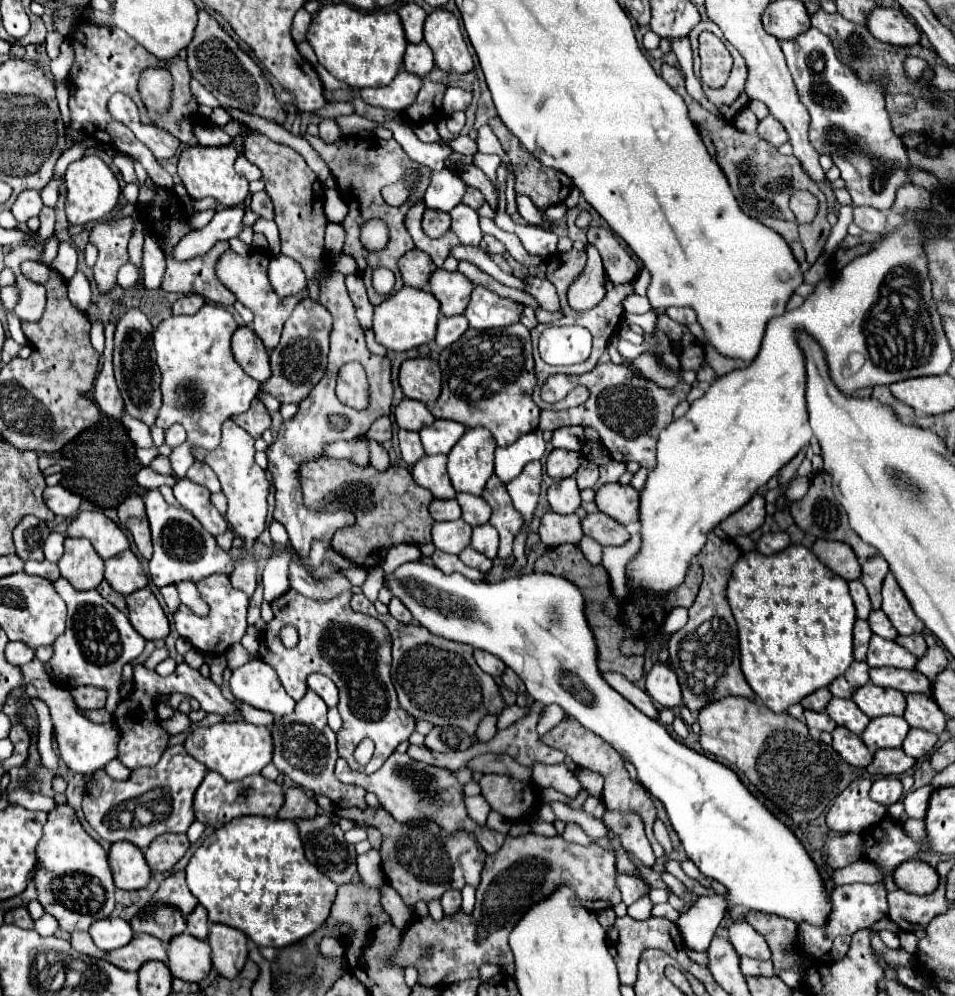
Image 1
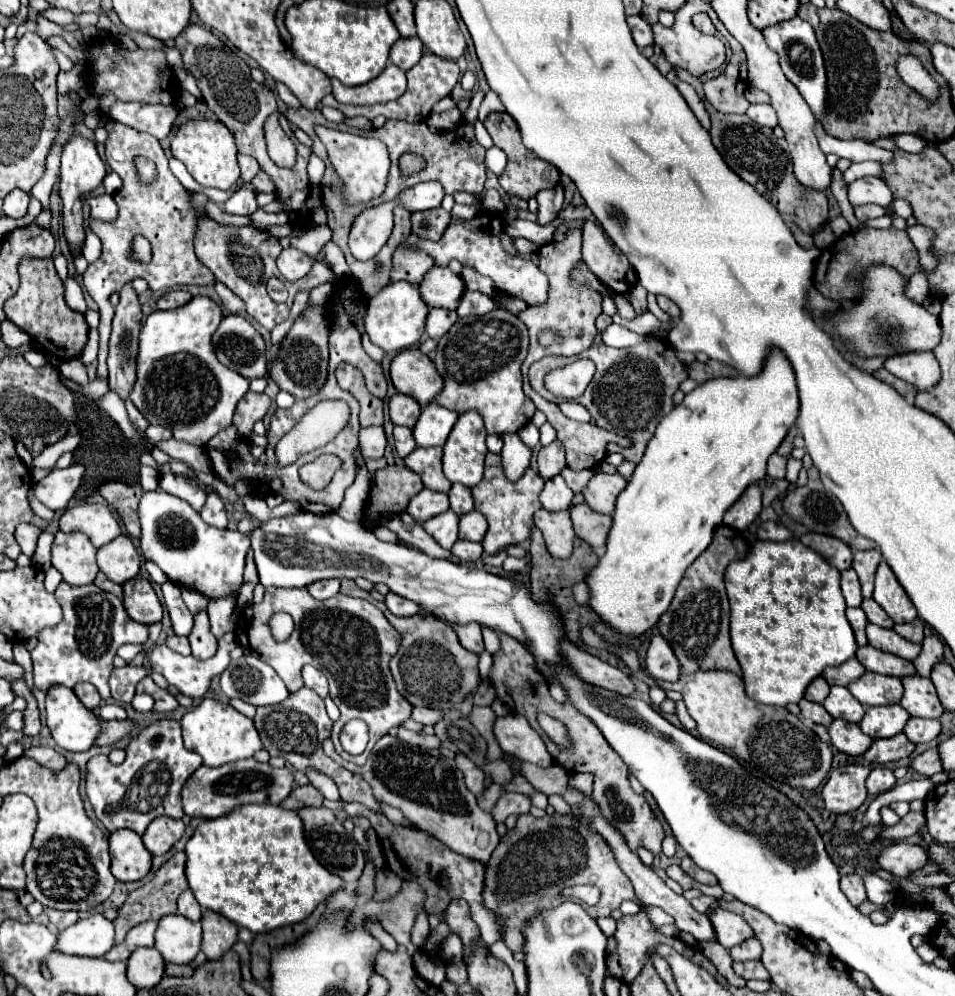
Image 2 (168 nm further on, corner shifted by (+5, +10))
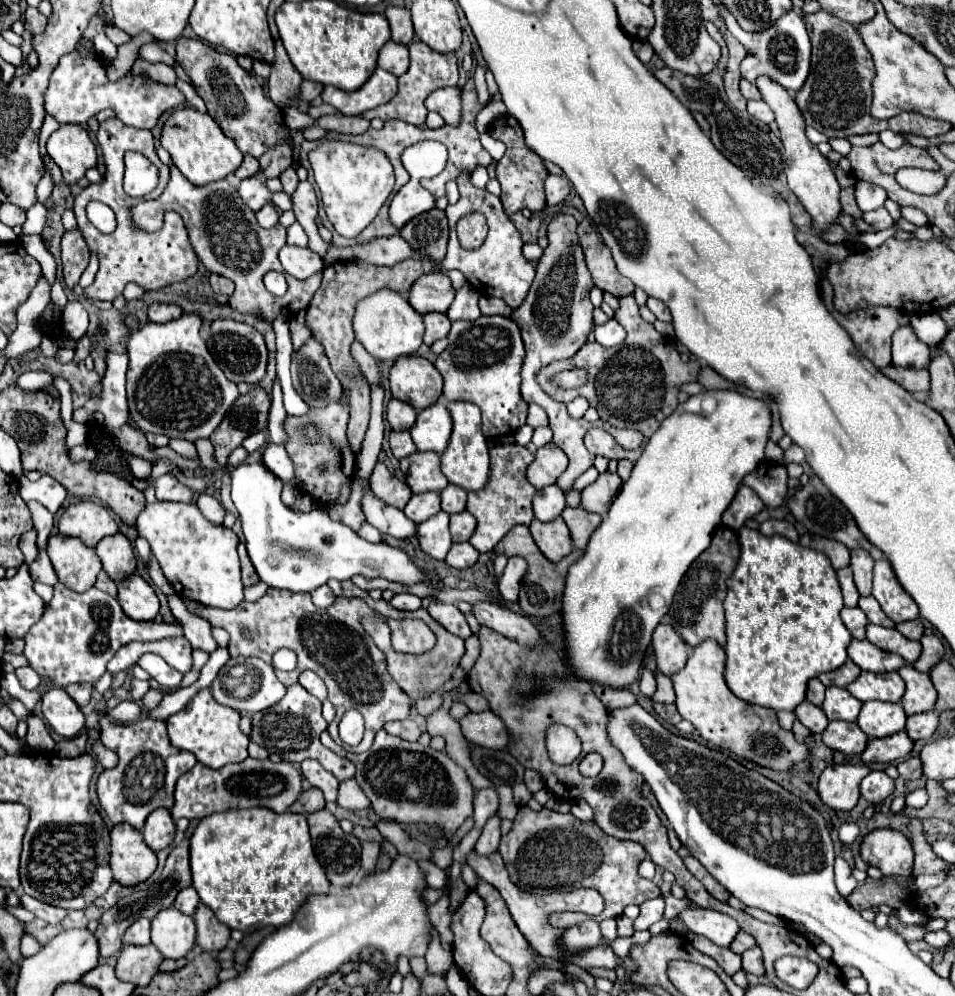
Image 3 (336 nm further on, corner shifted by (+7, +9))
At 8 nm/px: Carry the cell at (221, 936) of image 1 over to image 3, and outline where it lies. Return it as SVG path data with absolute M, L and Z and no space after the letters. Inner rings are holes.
M200 904L194 914L194 920L196 920L196 928L198 928L196 944L204 952L218 954L220 950L226 948L226 944L230 940L230 928L226 924L218 922L218 918L214 916L214 912L210 908Z

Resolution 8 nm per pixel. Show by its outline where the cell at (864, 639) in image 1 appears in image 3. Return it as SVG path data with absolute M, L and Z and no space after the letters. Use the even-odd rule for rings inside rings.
M842 608L842 622L850 630L852 638L864 640L868 618L866 618L866 614L860 608Z

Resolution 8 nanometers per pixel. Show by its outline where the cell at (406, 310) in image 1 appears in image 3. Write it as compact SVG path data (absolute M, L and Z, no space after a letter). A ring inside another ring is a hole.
M386 288L368 296L368 300L362 300L358 304L354 314L354 332L356 332L356 340L360 340L376 360L384 362L384 360L398 360L400 356L416 354L416 350L422 344L424 322L422 322L422 314L418 314L402 294Z

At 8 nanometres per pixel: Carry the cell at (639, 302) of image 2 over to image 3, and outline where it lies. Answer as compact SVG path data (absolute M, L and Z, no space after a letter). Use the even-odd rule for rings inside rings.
M634 296L620 298L620 308L616 310L614 318L618 322L626 322L628 336L622 346L604 348L600 344L586 342L584 348L570 358L572 366L588 370L588 382L582 388L578 388L578 390L550 390L548 382L550 382L552 372L548 372L548 370L542 370L538 374L538 382L558 402L566 404L572 398L582 396L588 400L588 404L592 408L598 410L600 418L606 420L608 424L612 424L616 428L634 428L634 430L642 432L644 442L640 448L633 451L620 448L618 442L608 432L604 432L600 428L592 428L584 436L586 448L595 456L604 456L610 460L627 459L630 462L636 462L640 458L646 442L650 440L650 436L658 430L660 422L676 410L676 406L678 406L676 396L678 396L680 386L684 382L696 380L698 362L696 360L690 360L690 362L680 360L674 340L668 340L662 334L658 334L656 328L640 316L640 308L638 308Z

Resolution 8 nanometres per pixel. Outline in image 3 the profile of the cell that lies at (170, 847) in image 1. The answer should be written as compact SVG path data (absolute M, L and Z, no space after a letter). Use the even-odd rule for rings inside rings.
M158 808L156 812L152 812L148 818L146 818L146 824L142 828L142 836L144 836L144 842L154 850L154 852L160 852L162 848L170 846L172 840L174 840L174 834L176 834L176 826L172 822L172 816L168 810L164 808Z

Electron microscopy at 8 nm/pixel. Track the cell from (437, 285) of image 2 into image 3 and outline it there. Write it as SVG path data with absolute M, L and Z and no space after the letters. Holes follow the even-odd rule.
M426 272L410 288L408 302L420 314L448 312L454 300L454 286L444 272Z

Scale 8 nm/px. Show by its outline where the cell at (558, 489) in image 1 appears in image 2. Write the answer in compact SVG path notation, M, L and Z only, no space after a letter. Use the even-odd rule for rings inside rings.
M556 475L554 479L544 483L544 489L540 493L540 503L548 511L564 511L564 509L570 509L572 497L574 493L570 491L562 475Z

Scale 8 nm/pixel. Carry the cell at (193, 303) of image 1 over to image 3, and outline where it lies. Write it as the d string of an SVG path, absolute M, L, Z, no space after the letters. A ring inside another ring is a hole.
M152 304L148 308L148 318L152 322L168 322L168 320L176 320L182 314L182 308L178 304Z

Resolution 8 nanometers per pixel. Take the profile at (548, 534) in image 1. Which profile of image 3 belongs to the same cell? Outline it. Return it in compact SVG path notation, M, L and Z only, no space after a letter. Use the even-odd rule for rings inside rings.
M562 516L552 522L534 520L530 524L530 532L534 542L550 562L560 562L572 550L572 538Z

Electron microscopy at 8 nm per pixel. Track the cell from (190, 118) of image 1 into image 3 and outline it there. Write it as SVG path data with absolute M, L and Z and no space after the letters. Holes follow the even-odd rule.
M37 203L26 212L26 221L23 224L22 234L41 234L45 227L47 210L41 203Z

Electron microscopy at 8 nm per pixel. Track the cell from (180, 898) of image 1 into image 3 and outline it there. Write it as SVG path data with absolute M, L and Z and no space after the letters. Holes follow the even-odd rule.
M184 838L178 846L174 846L174 850L170 852L166 866L160 874L160 878L152 884L152 888L148 888L146 892L132 892L126 898L120 898L110 910L106 910L100 918L100 926L96 930L96 938L100 944L100 956L108 958L112 954L116 954L122 948L122 934L126 932L126 928L130 924L134 924L138 918L148 918L152 920L160 910L166 910L172 906L172 902L176 900L178 892L192 886L192 874L190 874L190 862L188 862L188 840Z

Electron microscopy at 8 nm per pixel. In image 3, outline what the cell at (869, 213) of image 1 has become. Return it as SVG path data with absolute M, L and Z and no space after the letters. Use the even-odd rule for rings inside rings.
M878 208L878 210L872 210L872 212L864 212L862 214L862 220L868 222L874 230L886 230L886 228L894 226L894 220L892 220L892 216L888 214L886 208Z

